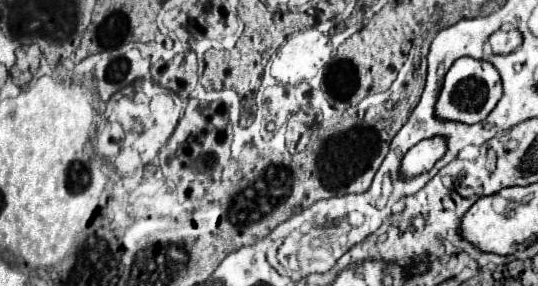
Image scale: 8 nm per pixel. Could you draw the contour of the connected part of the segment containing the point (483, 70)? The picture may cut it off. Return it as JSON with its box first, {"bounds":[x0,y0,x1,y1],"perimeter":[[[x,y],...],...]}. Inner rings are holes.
{"bounds":[434,58,502,124],"perimeter":[[[460,58],[452,64],[452,68],[446,72],[442,92],[438,96],[438,102],[434,106],[434,116],[442,122],[462,122],[462,124],[476,124],[484,122],[486,116],[492,112],[492,108],[498,104],[502,96],[502,82],[500,74],[494,70],[492,64],[474,60],[474,58]]]}

